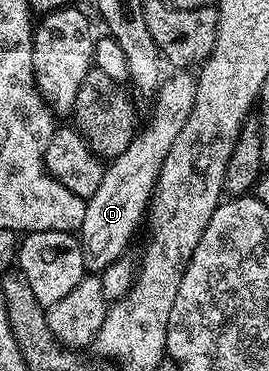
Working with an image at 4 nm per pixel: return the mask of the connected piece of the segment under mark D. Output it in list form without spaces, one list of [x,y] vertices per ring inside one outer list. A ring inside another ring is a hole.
[[[171,70],[152,97],[154,109],[150,113],[150,124],[143,131],[141,128],[128,149],[124,149],[120,157],[109,160],[108,166],[103,170],[100,189],[96,189],[92,198],[86,200],[84,221],[77,232],[87,272],[100,273],[108,269],[112,261],[127,254],[126,246],[129,245],[138,222],[141,219],[143,222],[147,214],[158,174],[164,165],[164,157],[168,157],[168,149],[172,149],[176,137],[180,137],[180,129],[184,129],[192,114],[192,105],[196,105],[197,84],[193,70]]]

